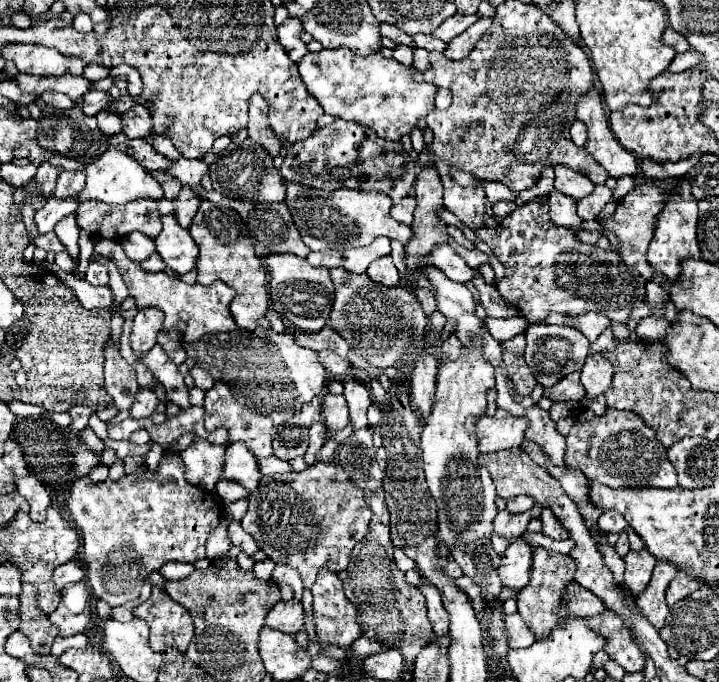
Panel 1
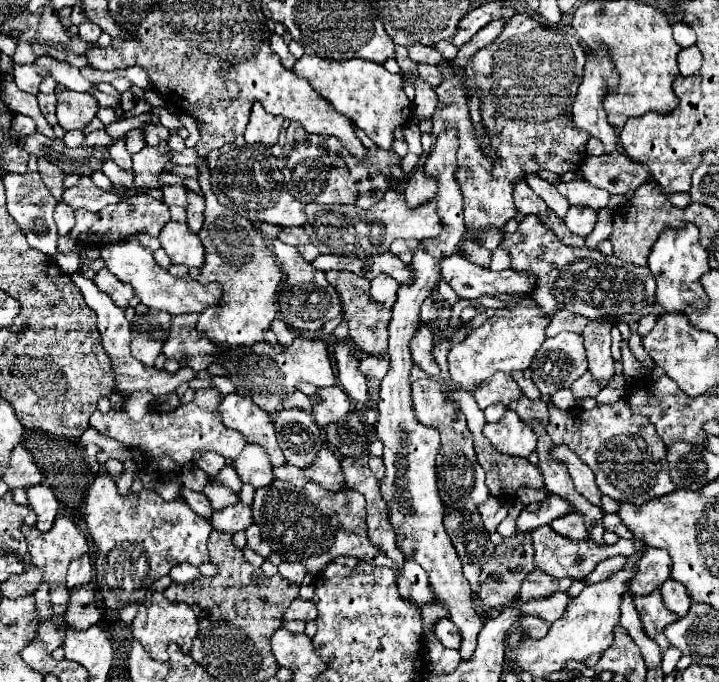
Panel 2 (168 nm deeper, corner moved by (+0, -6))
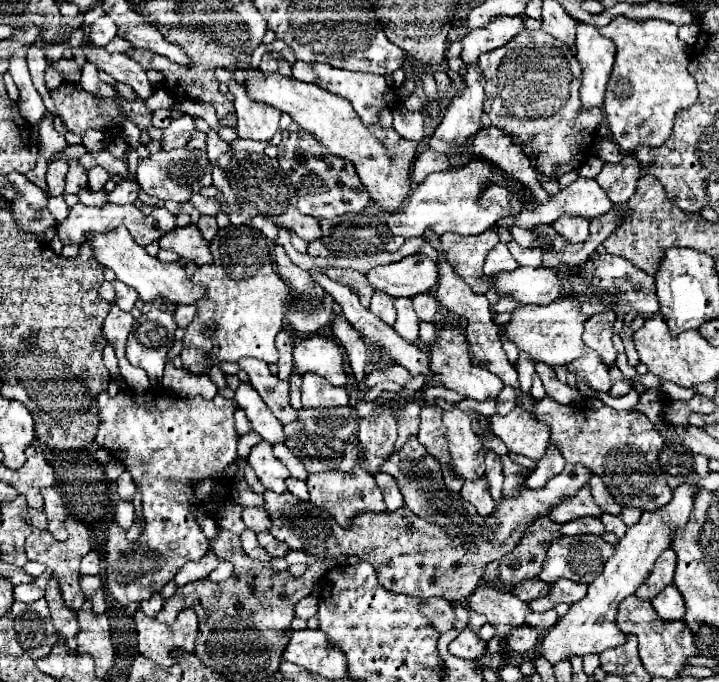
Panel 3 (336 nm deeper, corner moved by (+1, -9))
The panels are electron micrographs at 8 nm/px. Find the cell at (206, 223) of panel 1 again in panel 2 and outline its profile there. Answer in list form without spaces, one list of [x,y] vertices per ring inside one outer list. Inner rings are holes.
[[[199,179],[205,193],[205,225],[199,239],[205,247],[205,265],[201,267],[199,283],[209,285],[213,281],[221,283],[223,297],[215,307],[205,309],[199,315],[197,331],[213,343],[225,343],[229,347],[251,347],[263,341],[263,331],[271,327],[277,307],[275,295],[279,293],[279,283],[283,273],[273,257],[271,239],[267,239],[251,221],[223,207],[209,187],[209,179]]]

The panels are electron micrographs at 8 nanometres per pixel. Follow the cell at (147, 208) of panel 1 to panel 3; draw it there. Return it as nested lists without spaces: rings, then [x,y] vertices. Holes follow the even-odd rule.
[[[76,204],[70,208],[70,216],[68,220],[64,220],[64,224],[56,226],[56,232],[62,240],[62,244],[82,244],[88,240],[90,234],[108,234],[118,226],[126,226],[132,234],[132,238],[140,244],[140,246],[148,246],[150,242],[158,240],[164,232],[170,232],[176,226],[176,216],[170,214],[166,208],[154,208],[150,214],[142,214],[134,204],[108,204],[108,208],[88,208],[84,204]]]

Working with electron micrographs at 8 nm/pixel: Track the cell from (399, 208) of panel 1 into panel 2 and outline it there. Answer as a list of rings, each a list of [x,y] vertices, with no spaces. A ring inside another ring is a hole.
[[[417,169],[411,173],[409,183],[405,185],[403,193],[405,193],[409,205],[421,205],[433,197],[435,187],[437,187],[437,183],[433,181],[433,177],[425,177],[425,171]]]

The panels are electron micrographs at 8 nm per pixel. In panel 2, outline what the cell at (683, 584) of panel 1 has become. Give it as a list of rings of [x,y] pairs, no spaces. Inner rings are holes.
[[[667,579],[661,587],[661,595],[663,595],[663,601],[665,601],[665,607],[669,611],[673,611],[677,617],[685,617],[685,613],[689,611],[691,607],[691,601],[689,601],[689,595],[687,591],[683,589],[681,583],[673,581],[673,579]]]

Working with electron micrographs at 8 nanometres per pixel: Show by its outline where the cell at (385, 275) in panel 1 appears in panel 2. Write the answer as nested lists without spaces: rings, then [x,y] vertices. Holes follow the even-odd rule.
[[[381,275],[371,281],[373,299],[383,303],[389,309],[393,307],[393,301],[397,299],[397,289],[399,289],[399,283],[393,281],[393,277],[389,277],[389,275]]]

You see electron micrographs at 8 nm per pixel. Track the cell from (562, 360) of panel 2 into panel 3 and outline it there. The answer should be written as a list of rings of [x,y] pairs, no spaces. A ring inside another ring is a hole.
[[[584,348],[584,354],[578,360],[566,364],[566,370],[570,374],[574,374],[578,380],[584,380],[594,390],[608,392],[612,386],[608,368],[602,364],[600,356],[596,356],[596,352],[592,348]]]

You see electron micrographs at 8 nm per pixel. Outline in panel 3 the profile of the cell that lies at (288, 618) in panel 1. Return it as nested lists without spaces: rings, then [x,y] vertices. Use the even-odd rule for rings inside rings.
[[[306,596],[296,604],[296,618],[308,620],[316,614],[316,608],[318,608],[318,600],[314,596]]]

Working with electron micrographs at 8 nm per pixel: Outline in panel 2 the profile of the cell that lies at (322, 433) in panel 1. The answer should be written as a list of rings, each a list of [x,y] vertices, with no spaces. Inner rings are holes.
[[[323,445],[323,449],[319,451],[315,463],[311,467],[305,469],[305,477],[317,485],[321,485],[323,489],[329,491],[341,491],[345,489],[345,475],[341,469],[339,459],[329,451],[327,445]]]

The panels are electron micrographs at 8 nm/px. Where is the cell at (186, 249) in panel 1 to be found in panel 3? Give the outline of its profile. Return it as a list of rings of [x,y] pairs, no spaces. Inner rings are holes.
[[[190,224],[186,228],[174,228],[174,230],[166,232],[158,240],[158,244],[160,244],[162,250],[172,250],[180,258],[184,258],[188,262],[194,262],[198,266],[212,264],[212,256],[208,252],[208,242],[204,242],[204,238],[200,236],[200,232],[194,224]]]

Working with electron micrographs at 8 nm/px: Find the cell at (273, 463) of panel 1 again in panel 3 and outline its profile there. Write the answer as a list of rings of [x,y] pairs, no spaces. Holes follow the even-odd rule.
[[[288,478],[286,480],[286,486],[288,490],[298,496],[300,500],[308,500],[308,488],[306,488],[306,482],[304,480],[298,480],[298,478]]]

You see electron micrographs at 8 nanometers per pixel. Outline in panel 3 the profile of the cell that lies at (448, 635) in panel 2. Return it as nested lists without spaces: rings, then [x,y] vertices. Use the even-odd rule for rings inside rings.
[[[462,630],[448,646],[450,654],[458,656],[458,658],[468,658],[468,660],[474,660],[480,656],[480,652],[486,650],[486,644],[480,642],[480,638],[470,632],[470,630]]]

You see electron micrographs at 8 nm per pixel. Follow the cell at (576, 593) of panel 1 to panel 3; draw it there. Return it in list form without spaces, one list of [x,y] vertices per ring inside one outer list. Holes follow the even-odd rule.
[[[478,586],[468,598],[468,608],[488,618],[496,628],[496,638],[508,636],[510,630],[522,626],[526,616],[532,612],[530,606],[518,600],[512,592],[502,592],[492,586]]]

